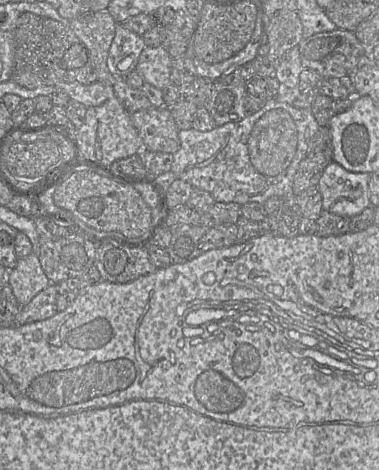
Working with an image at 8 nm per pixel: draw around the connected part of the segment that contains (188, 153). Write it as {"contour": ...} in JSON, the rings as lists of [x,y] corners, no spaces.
{"contour":[[[276,99],[268,100],[264,102],[264,106],[259,111],[254,114],[247,114],[240,121],[229,122],[221,126],[216,126],[210,131],[199,131],[193,127],[187,130],[180,130],[180,147],[178,151],[173,154],[173,165],[171,171],[174,173],[176,178],[190,183],[193,188],[201,189],[210,193],[215,202],[232,202],[239,205],[243,205],[248,202],[264,203],[271,196],[282,197],[292,191],[295,173],[318,129],[319,124],[313,116],[311,109],[296,108],[288,103],[277,101]]]}

